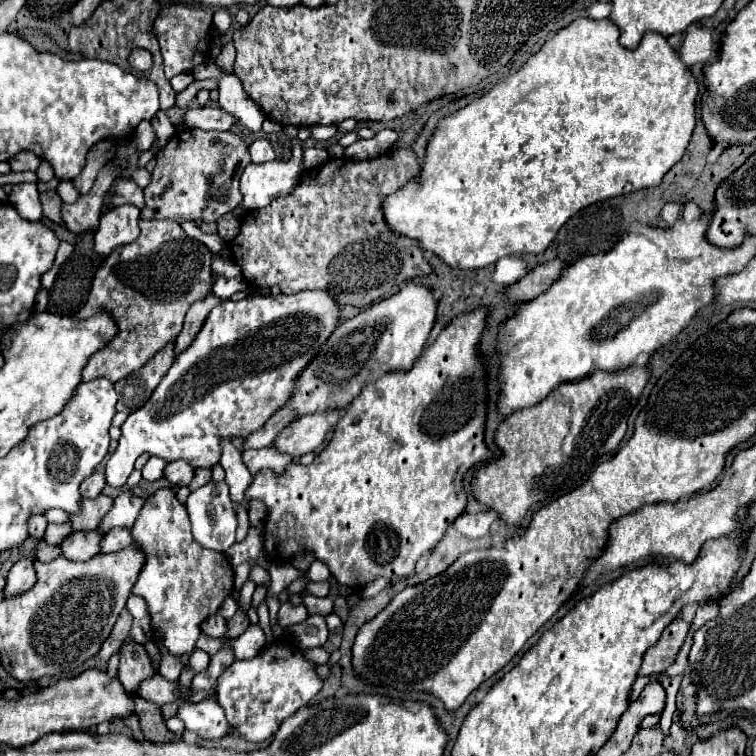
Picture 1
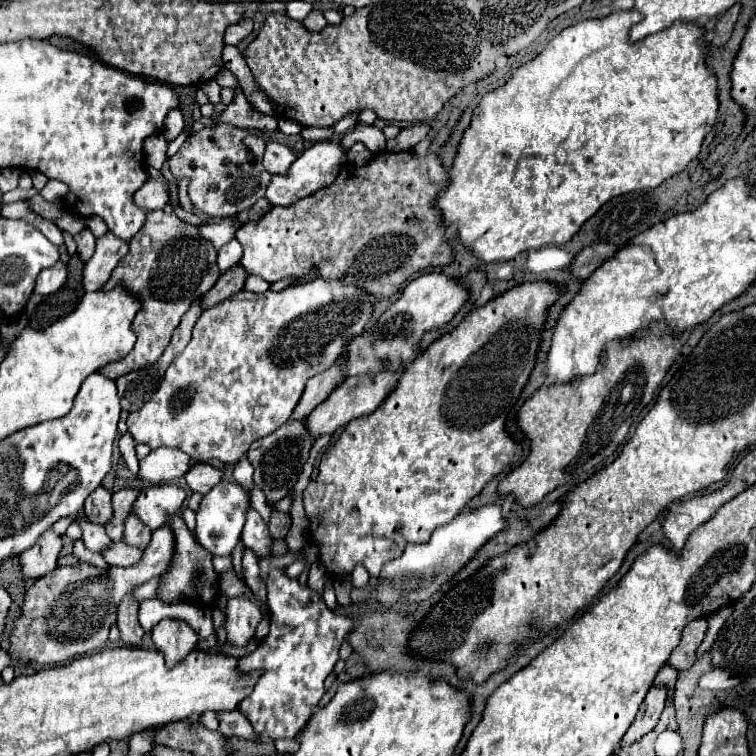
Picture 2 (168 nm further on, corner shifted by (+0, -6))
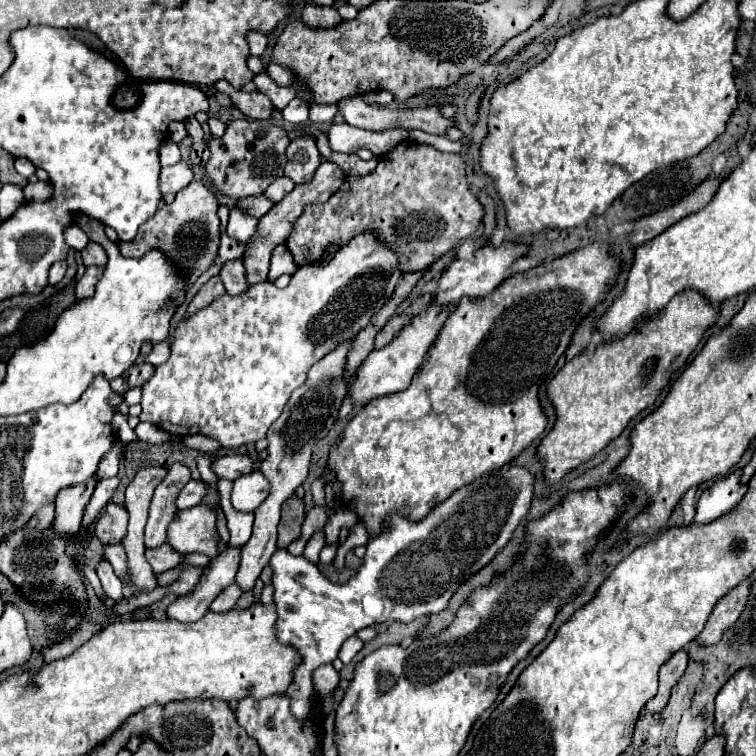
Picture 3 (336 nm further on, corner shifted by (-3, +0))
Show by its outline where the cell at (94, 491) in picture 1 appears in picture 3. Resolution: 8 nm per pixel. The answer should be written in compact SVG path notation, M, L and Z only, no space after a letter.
M108 502L102 516L96 522L94 534L102 544L108 542L122 542L126 536L126 522L128 522L128 512L124 506L118 506L114 502Z

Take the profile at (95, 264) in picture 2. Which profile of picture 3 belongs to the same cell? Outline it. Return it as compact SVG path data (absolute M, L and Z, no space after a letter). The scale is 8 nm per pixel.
M88 266L84 276L76 282L76 300L92 296L102 274L104 274L104 266Z

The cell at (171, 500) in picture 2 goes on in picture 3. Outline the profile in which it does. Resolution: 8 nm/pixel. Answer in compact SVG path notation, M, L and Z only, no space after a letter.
M192 478L192 480L178 492L178 496L176 496L176 508L178 508L178 510L184 510L184 508L196 506L196 504L204 498L206 490L208 490L208 484Z

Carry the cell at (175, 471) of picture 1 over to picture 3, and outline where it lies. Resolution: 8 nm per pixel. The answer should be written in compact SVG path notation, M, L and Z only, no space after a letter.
M224 454L224 456L214 456L210 468L216 474L216 478L236 480L254 470L254 460L240 454Z

